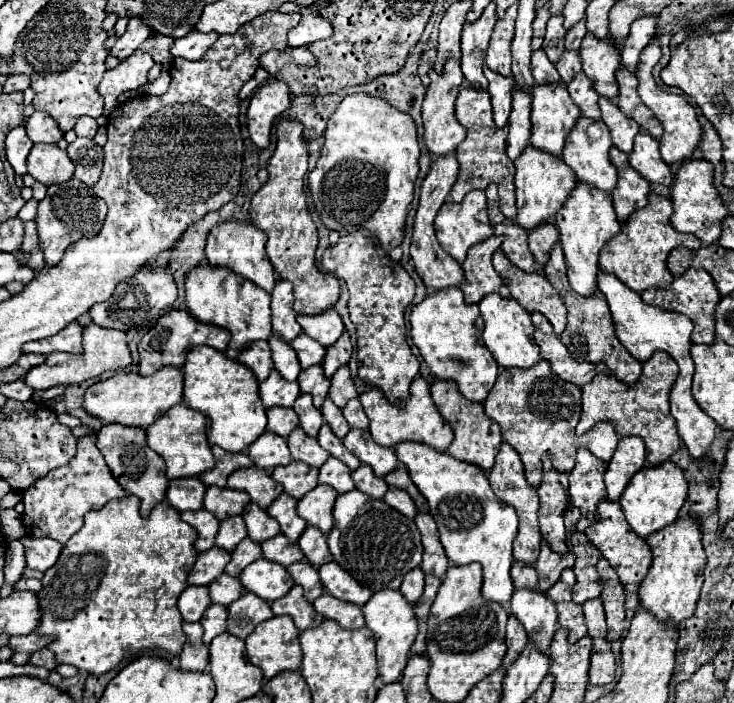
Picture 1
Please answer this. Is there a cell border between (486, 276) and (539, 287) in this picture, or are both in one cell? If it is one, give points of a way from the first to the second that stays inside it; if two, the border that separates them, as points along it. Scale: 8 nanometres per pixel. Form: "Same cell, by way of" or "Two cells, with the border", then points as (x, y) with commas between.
Two cells, with the border (500, 249), (493, 254), (492, 263), (497, 274), (499, 274), (506, 287), (510, 290), (511, 297)

